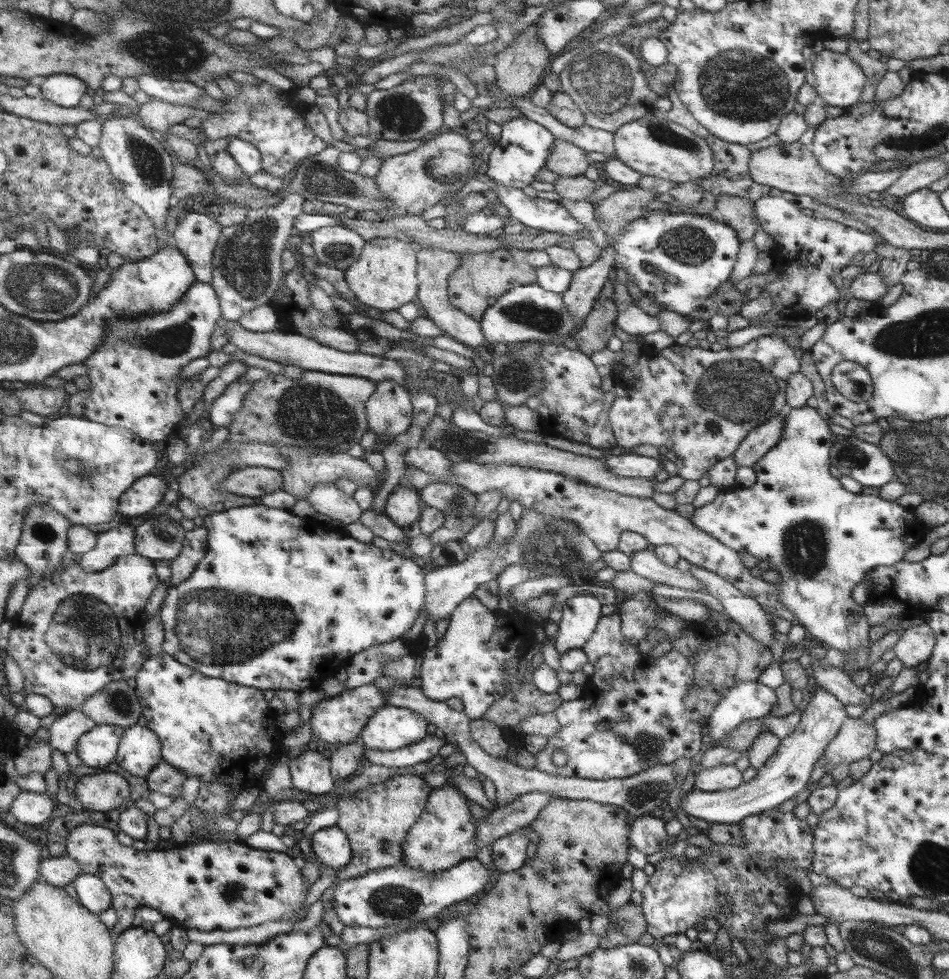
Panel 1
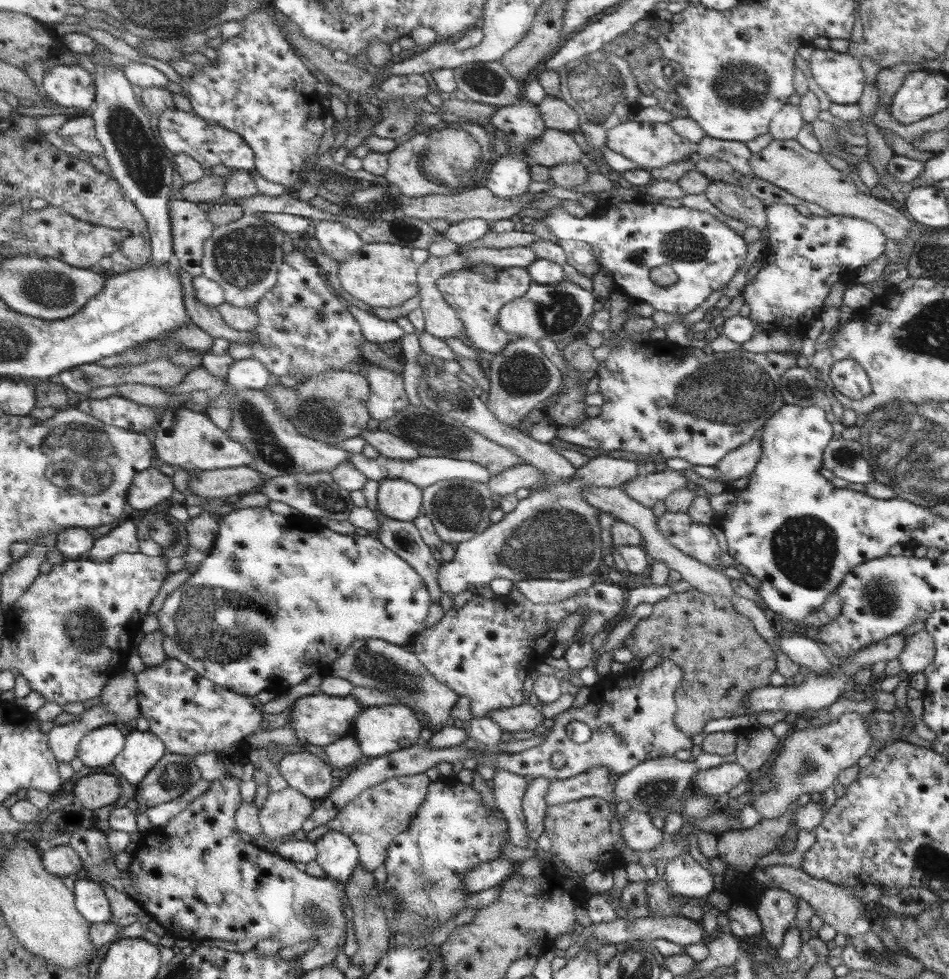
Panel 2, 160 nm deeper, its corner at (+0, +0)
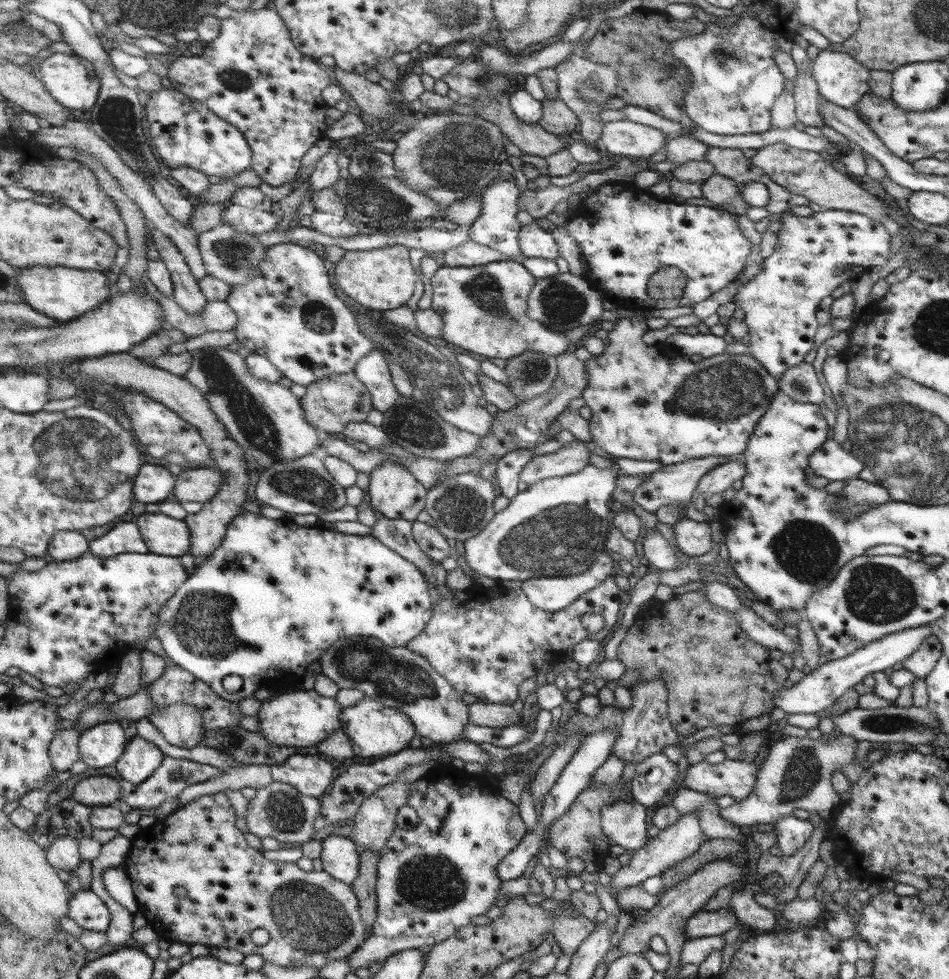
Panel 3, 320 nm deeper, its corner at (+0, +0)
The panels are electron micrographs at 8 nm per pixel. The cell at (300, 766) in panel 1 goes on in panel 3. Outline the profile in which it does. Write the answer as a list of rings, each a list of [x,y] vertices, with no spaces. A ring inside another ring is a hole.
[[[307,752],[293,754],[282,764],[271,768],[274,781],[284,782],[296,787],[304,796],[322,796],[332,784],[334,768],[317,754],[308,756]]]

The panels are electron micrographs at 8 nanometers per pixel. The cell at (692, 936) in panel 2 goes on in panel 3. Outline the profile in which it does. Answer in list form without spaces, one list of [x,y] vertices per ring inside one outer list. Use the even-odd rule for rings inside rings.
[[[730,908],[717,911],[700,910],[690,917],[685,926],[685,937],[692,939],[720,936],[738,925],[737,916]]]

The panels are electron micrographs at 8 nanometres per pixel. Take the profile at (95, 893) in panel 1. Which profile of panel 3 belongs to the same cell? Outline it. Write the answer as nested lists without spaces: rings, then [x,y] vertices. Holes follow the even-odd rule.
[[[89,889],[72,898],[69,917],[84,929],[107,933],[111,929],[113,914],[104,899]]]

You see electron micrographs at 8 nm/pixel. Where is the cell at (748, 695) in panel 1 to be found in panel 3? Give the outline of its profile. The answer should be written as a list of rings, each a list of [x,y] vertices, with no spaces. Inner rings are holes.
[[[930,624],[918,626],[918,628],[904,629],[898,633],[888,634],[880,640],[871,642],[855,653],[838,660],[830,660],[825,664],[818,665],[816,669],[805,675],[800,682],[795,683],[792,688],[783,688],[775,694],[775,706],[782,709],[785,714],[811,714],[829,708],[836,699],[853,690],[853,686],[862,682],[868,674],[884,672],[886,668],[892,668],[894,664],[906,660],[925,638],[932,634]]]

